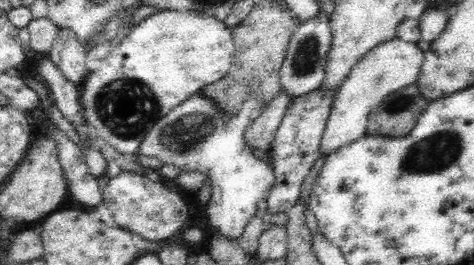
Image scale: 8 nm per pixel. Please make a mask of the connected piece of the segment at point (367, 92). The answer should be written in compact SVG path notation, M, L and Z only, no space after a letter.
M395 36L391 41L384 41L368 51L355 65L353 69L345 77L345 81L340 85L334 99L333 109L331 109L327 119L325 131L321 141L321 154L328 156L330 153L337 152L342 146L350 145L353 141L357 141L360 137L367 134L368 115L379 107L379 104L390 93L399 91L417 81L423 65L423 51L418 44L403 41Z

